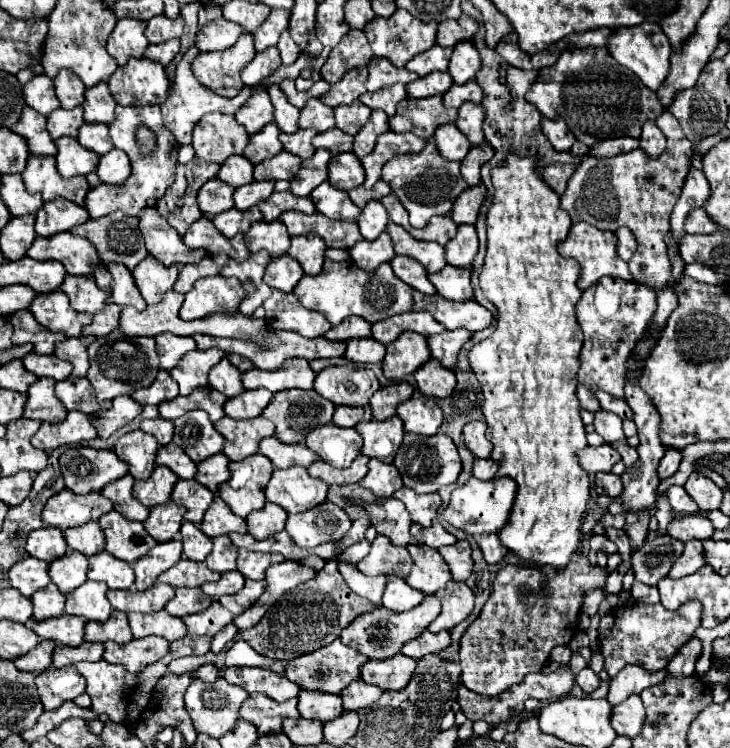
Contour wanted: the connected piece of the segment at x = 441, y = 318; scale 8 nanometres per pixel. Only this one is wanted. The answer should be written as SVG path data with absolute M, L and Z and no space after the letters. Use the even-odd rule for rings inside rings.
M413 291L415 297L415 309L429 311L445 329L467 329L471 333L483 331L491 325L493 315L489 309L479 305L475 299L471 301L447 301L445 297L437 295L421 295L419 291Z

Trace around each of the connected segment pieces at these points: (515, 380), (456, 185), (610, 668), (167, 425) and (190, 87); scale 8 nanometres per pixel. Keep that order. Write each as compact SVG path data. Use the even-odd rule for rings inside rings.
M507 155L505 161L497 167L491 169L491 177L493 177L493 187L495 187L495 197L493 197L493 205L487 211L487 255L485 255L485 265L483 271L479 275L479 285L485 293L485 297L499 309L499 319L497 319L497 329L493 331L493 335L489 335L485 341L473 345L473 349L469 351L469 365L481 385L481 391L485 395L485 403L483 403L483 415L487 419L487 439L493 443L493 453L491 459L499 461L499 471L495 477L507 475L517 483L517 497L515 497L515 505L511 511L511 525L507 525L507 529L503 529L503 533L499 533L499 539L505 547L509 547L515 555L519 555L525 561L533 561L537 565L553 565L553 567L563 567L567 563L567 559L571 557L571 553L579 547L579 529L581 529L581 519L587 511L587 501L589 501L589 489L591 489L591 481L589 475L583 473L579 461L577 461L577 451L587 447L587 439L585 439L585 427L581 423L579 411L579 399L575 395L577 391L577 369L579 369L579 351L583 345L583 335L581 329L577 325L575 319L575 307L581 299L581 289L577 287L577 279L579 279L579 265L575 259L563 257L557 251L557 243L561 239L567 237L569 227L571 227L571 219L569 213L563 211L559 207L559 195L543 181L541 175L541 167L537 165L537 157L519 157L519 155Z
M433 139L427 141L427 149L423 149L419 157L395 157L395 161L387 161L381 179L389 183L391 191L399 197L403 207L409 211L411 225L415 227L427 225L433 215L447 215L459 193L463 193L469 187L459 173L459 163L439 157Z
M697 599L687 601L675 611L669 611L663 605L643 603L611 609L601 617L597 627L599 647L605 657L605 671L609 673L609 677L615 677L627 663L643 665L645 669L663 669L663 665L667 665L679 651L679 645L683 645L683 641L687 641L701 625L701 613L703 605L699 605Z
M143 419L141 421L141 429L145 433L151 433L159 445L167 445L171 443L173 439L173 421L167 421L167 419Z
M191 45L191 47L187 49L187 53L183 55L183 59L177 63L177 75L175 75L175 81L173 81L173 85L171 85L171 89L169 89L169 97L167 97L167 101L161 105L163 123L165 123L167 129L171 129L171 133L175 135L175 139L177 139L181 145L191 143L193 127L199 123L199 119L201 119L203 115L213 113L213 111L233 115L233 113L239 109L239 105L243 105L243 103L253 95L253 91L255 91L255 87L245 85L245 87L239 91L239 95L235 95L235 97L231 97L231 99L213 93L213 91L207 89L207 87L193 75L193 71L191 71L191 61L195 61L197 55L199 55L197 45Z

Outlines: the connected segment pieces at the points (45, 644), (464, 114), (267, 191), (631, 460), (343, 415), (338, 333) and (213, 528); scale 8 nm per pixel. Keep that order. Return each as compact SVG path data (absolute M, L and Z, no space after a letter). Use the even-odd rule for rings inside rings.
M41 641L35 649L15 659L15 667L31 673L41 673L51 667L51 657L55 651L55 641Z
M465 103L465 105L459 107L459 117L457 117L455 125L457 125L459 131L463 131L467 135L467 139L473 145L483 143L483 129L481 129L483 117L485 117L485 111L483 111L481 105Z
M253 181L249 185L237 187L233 193L233 201L235 201L235 209L239 211L247 211L253 205L267 201L269 195L273 193L273 181Z
M621 439L621 441L613 443L613 447L615 447L615 449L621 453L623 463L625 463L627 467L631 467L631 465L635 465L635 463L637 463L639 455L637 455L637 451L635 451L633 447L629 447L629 445L627 445L627 441L625 441L625 439Z
M339 405L335 409L335 415L333 415L333 423L337 427L355 427L361 421L371 421L371 419L373 419L373 415L371 415L369 407L345 407L345 405Z
M347 317L347 321L341 321L337 327L331 327L325 333L331 341L349 341L349 339L361 339L371 337L371 323L363 321L363 317Z
M215 497L213 505L207 509L207 513L203 517L201 531L207 537L215 539L219 535L229 535L233 531L247 533L247 525L245 525L243 517L237 517L235 513L231 513L231 509L219 497Z

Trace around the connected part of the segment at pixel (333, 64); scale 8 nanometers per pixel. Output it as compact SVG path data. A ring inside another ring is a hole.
M351 29L343 41L331 51L325 65L321 67L321 77L327 83L337 83L349 69L367 67L373 59L371 47L367 45L365 33Z

